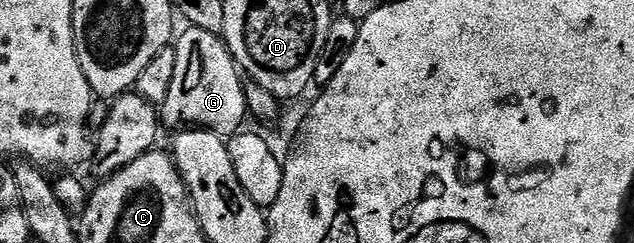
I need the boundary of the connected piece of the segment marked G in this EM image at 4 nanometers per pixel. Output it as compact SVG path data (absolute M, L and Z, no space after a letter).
M190 26L184 35L178 36L174 44L177 57L177 70L173 72L173 86L169 89L169 97L161 104L161 119L174 129L202 129L214 135L230 137L244 126L249 119L247 110L245 79L241 68L231 56L231 50L219 35L206 32L205 29Z

